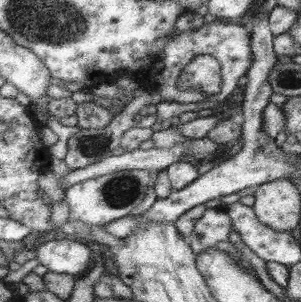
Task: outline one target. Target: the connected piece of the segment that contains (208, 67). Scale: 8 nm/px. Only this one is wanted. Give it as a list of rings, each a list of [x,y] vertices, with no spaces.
[[[196,55],[181,69],[175,87],[179,91],[196,90],[208,98],[214,97],[221,89],[220,72],[220,62],[212,55]]]

